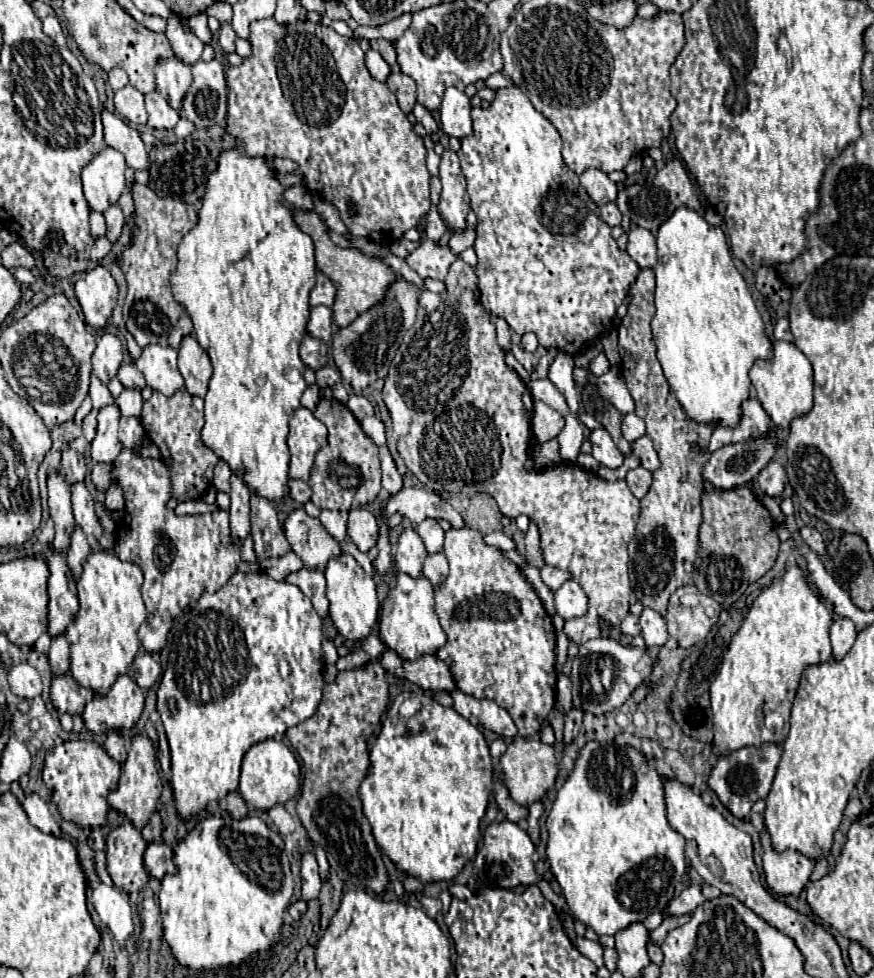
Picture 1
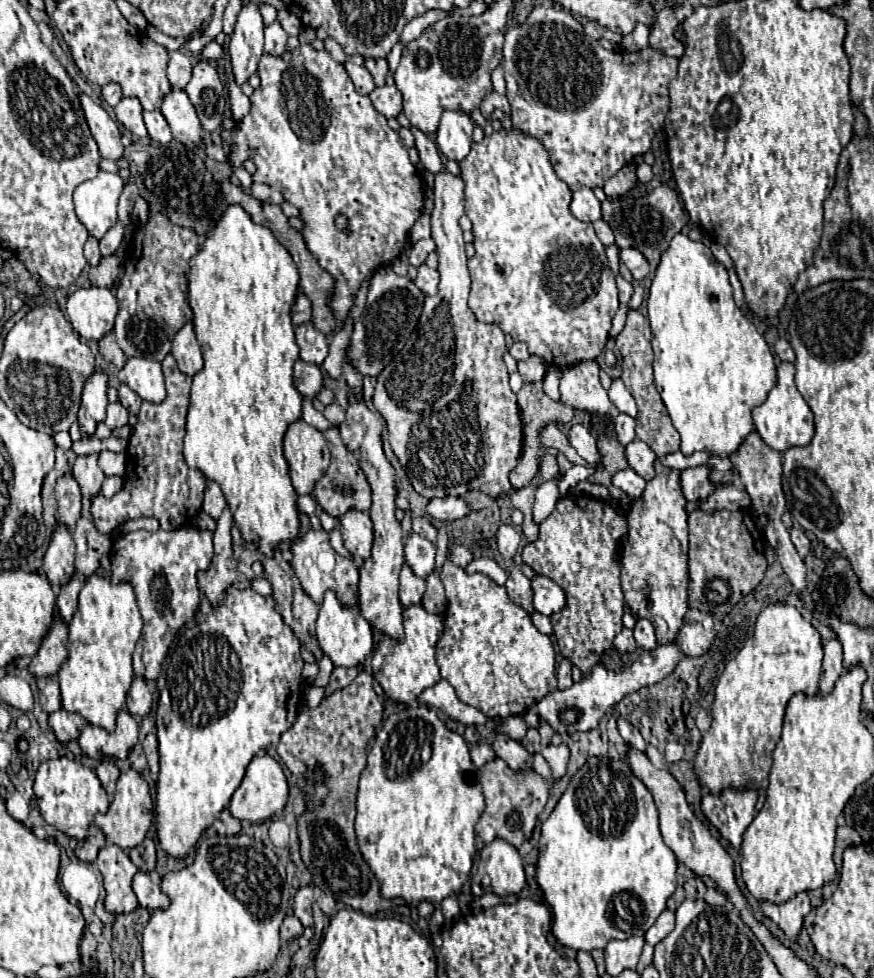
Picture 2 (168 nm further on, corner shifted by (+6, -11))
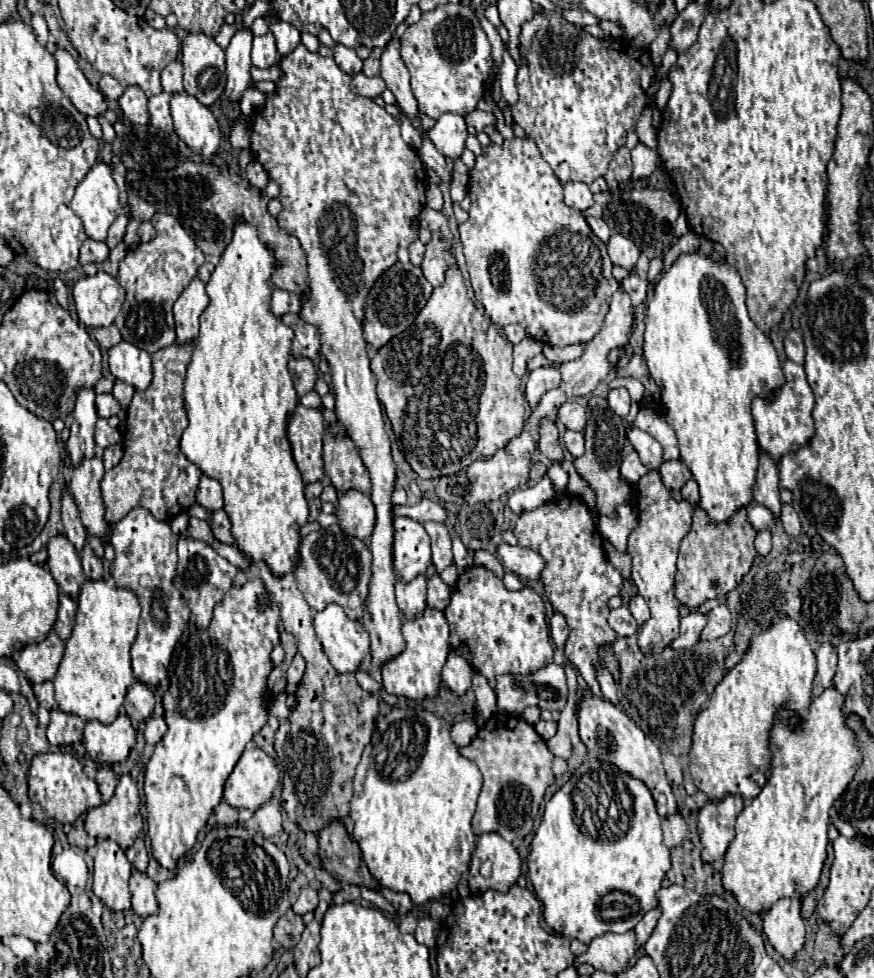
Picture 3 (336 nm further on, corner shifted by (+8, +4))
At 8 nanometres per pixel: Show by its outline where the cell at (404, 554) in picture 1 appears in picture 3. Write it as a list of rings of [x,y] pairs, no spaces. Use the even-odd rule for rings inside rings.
[[[416,576],[410,582],[396,580],[396,602],[404,616],[416,616],[426,608],[426,578]]]

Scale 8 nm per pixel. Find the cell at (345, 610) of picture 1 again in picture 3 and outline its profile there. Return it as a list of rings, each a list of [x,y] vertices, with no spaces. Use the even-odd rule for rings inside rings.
[[[328,604],[322,612],[316,612],[314,630],[316,630],[318,640],[324,646],[328,660],[332,662],[332,666],[338,672],[356,672],[362,658],[370,652],[370,636],[366,632],[366,628],[362,626],[362,622],[348,618],[346,612],[342,610],[342,606],[338,606],[338,604]]]

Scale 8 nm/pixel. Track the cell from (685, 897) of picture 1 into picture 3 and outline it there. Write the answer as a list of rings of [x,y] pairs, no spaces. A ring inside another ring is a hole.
[[[652,908],[652,910],[646,912],[644,918],[636,924],[634,932],[636,932],[636,944],[638,944],[638,946],[644,946],[644,944],[646,944],[646,940],[648,940],[650,934],[652,934],[652,930],[656,928],[656,922],[658,922],[660,914],[662,914],[660,908]]]

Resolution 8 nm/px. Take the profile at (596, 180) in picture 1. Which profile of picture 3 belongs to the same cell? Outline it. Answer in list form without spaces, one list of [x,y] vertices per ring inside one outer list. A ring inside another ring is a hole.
[[[568,182],[564,184],[564,202],[578,210],[588,210],[594,204],[592,192],[584,182]]]

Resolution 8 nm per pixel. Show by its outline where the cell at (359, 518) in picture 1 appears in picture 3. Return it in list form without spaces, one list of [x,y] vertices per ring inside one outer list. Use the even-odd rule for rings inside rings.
[[[348,490],[340,496],[336,506],[336,516],[338,516],[340,528],[360,540],[368,538],[376,524],[372,500],[366,494],[356,490]]]

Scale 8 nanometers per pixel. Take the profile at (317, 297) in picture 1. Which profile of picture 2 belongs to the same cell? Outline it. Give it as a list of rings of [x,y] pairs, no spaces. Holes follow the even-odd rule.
[[[302,293],[296,295],[296,299],[294,299],[294,303],[292,303],[292,311],[290,311],[290,315],[292,315],[292,323],[294,323],[294,327],[298,327],[298,325],[310,321],[310,317],[312,317],[312,309],[310,309],[310,301],[308,301],[306,295],[302,295]]]

